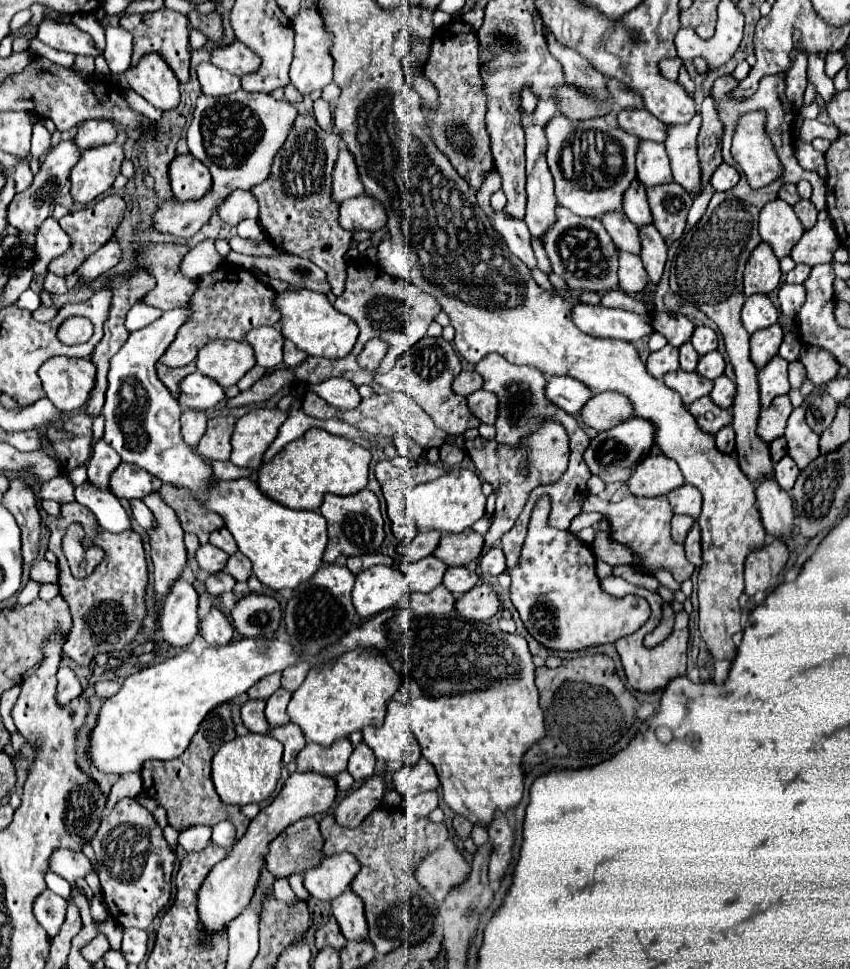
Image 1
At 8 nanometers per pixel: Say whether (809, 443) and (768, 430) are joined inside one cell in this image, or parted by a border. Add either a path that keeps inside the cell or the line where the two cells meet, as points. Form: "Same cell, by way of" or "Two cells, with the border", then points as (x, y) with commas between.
Two cells, with the border (784, 436), (787, 421), (789, 420), (789, 417), (791, 416), (791, 413), (793, 412), (794, 408)

